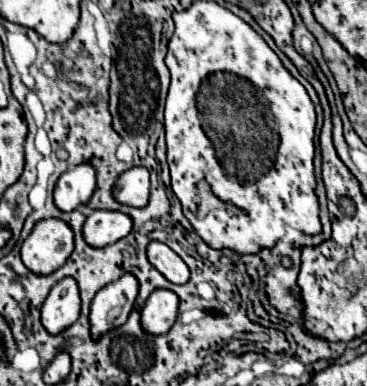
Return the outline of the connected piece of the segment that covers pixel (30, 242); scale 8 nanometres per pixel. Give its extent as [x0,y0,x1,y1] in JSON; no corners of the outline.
[22,218,74,274]

